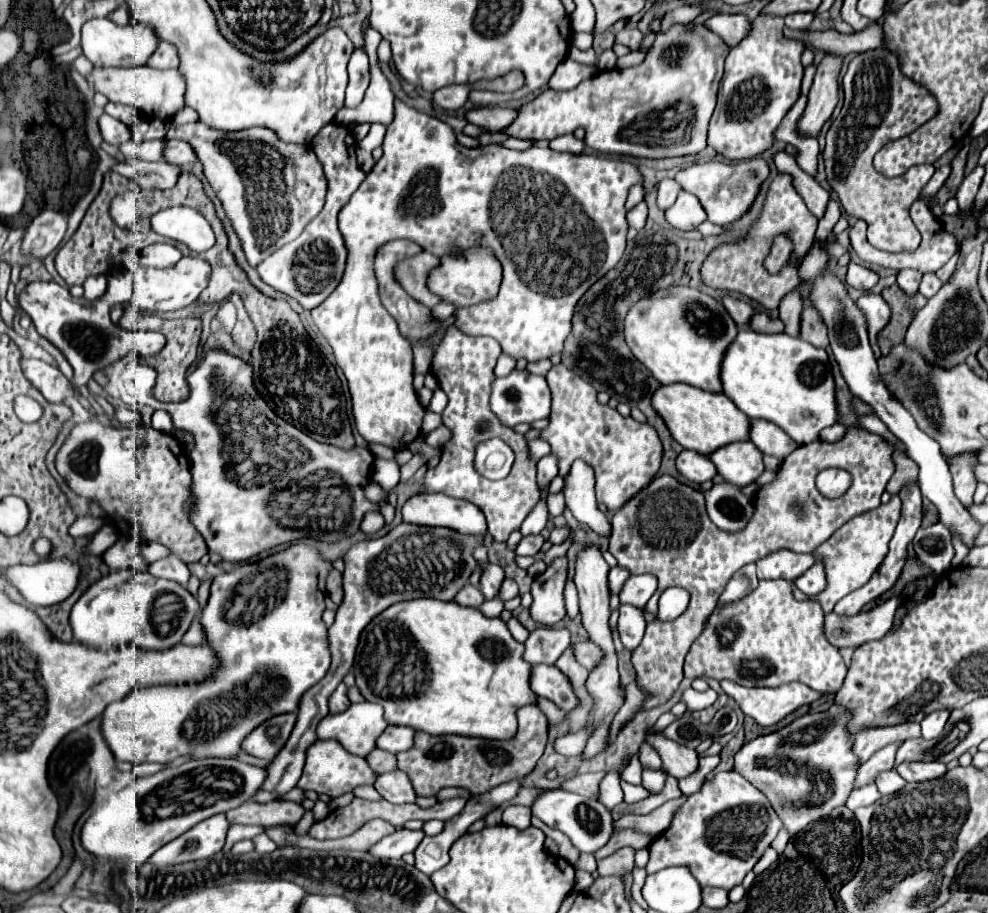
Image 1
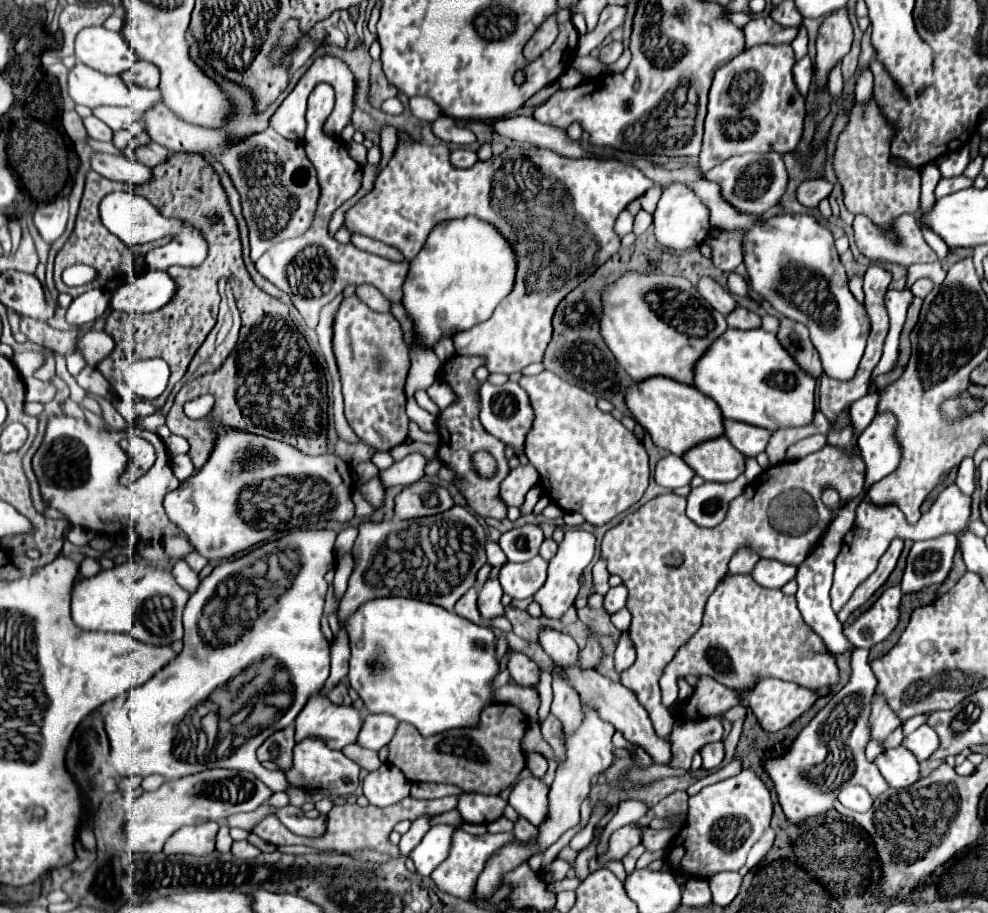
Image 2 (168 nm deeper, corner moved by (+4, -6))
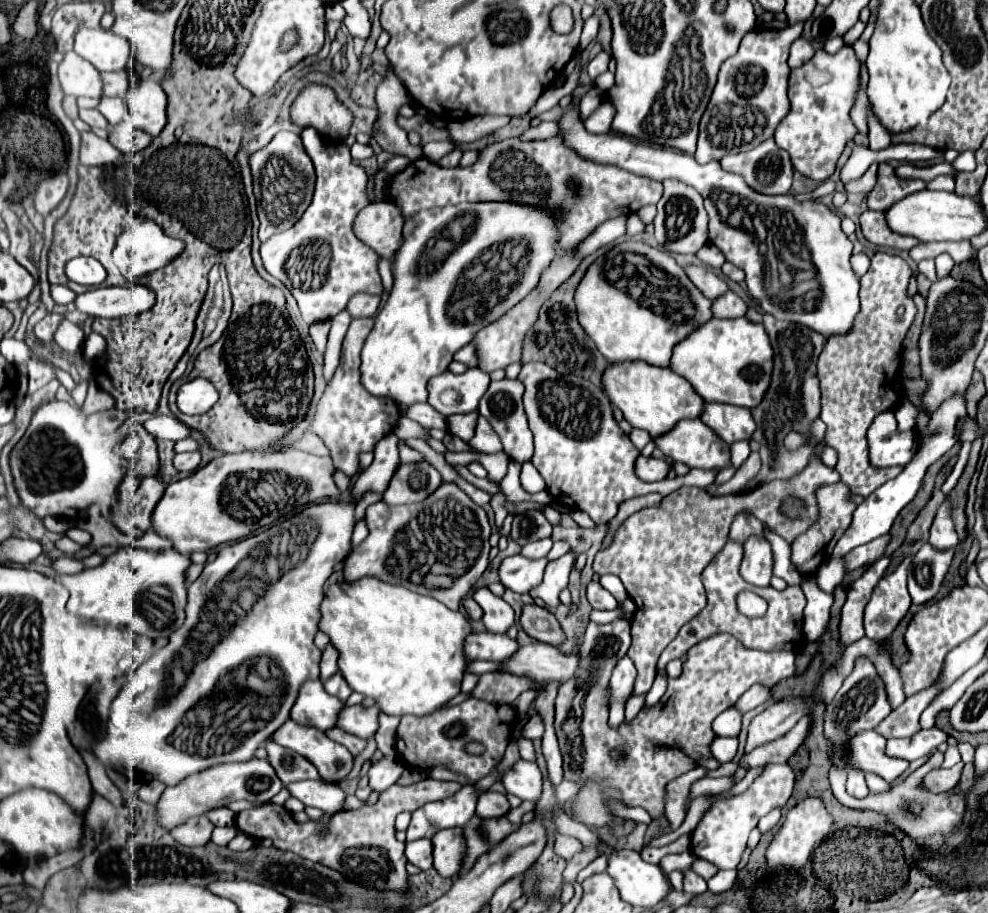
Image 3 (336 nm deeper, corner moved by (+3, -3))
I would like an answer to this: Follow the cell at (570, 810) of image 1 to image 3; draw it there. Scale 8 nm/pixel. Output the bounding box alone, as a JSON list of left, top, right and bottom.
[500,760,542,802]

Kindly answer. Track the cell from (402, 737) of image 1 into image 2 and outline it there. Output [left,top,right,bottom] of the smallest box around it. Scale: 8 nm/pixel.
[357,715,399,751]

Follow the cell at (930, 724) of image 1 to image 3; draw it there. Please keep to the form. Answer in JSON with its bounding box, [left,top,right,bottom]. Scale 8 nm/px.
[886,728,948,760]

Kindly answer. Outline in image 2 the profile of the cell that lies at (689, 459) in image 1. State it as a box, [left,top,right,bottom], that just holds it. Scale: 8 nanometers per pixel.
[655,455,695,489]

